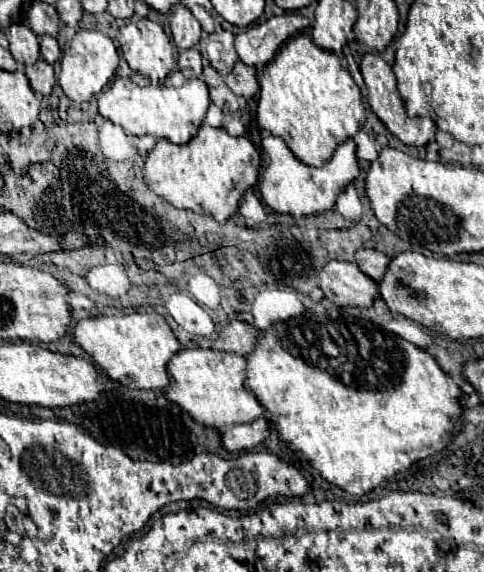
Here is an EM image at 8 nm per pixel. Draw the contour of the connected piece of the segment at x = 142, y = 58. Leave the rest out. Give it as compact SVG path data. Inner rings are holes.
M148 18L128 22L118 32L124 60L152 82L164 80L174 68L174 50L164 28Z

